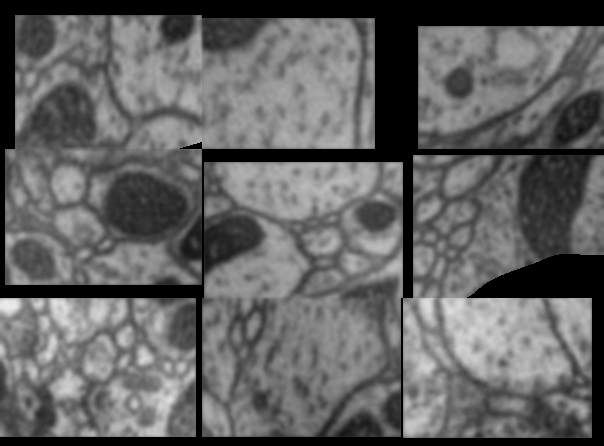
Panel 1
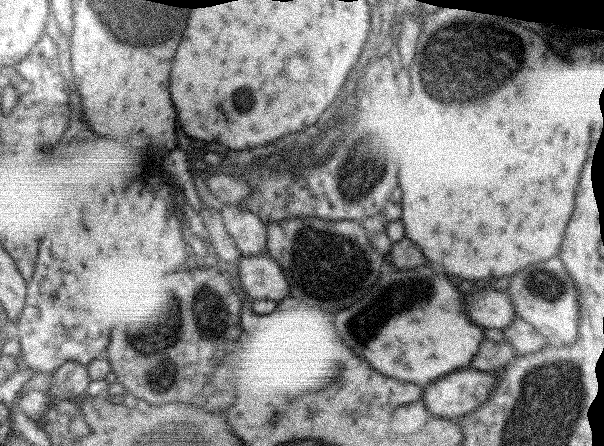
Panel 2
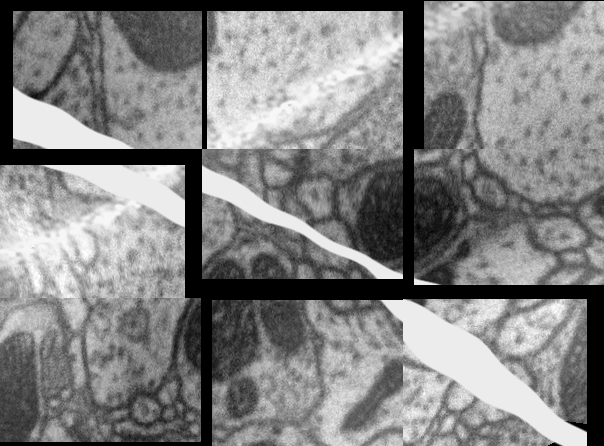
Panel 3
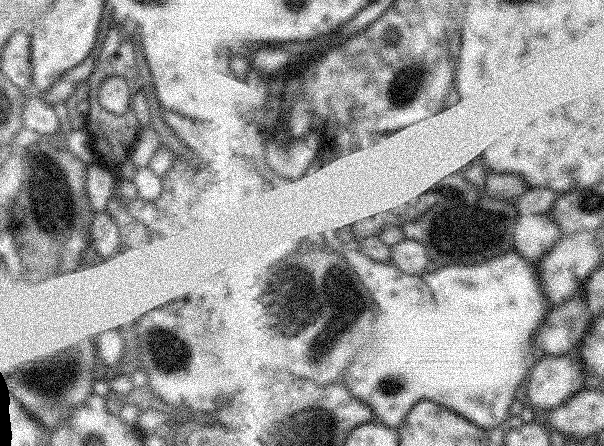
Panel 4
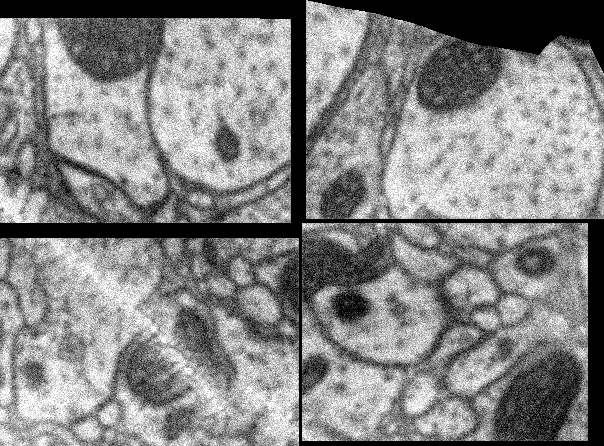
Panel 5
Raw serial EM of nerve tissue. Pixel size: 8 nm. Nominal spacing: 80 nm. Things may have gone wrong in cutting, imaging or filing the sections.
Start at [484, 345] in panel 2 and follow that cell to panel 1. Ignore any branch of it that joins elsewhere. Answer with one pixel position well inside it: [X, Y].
[316, 281]

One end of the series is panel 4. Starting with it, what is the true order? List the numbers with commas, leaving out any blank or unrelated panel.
4, 5, 3, 2, 1

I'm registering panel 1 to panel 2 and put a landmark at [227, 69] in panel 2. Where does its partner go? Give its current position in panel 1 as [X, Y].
[439, 52]

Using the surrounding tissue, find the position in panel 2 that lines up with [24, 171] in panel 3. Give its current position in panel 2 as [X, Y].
[42, 106]

